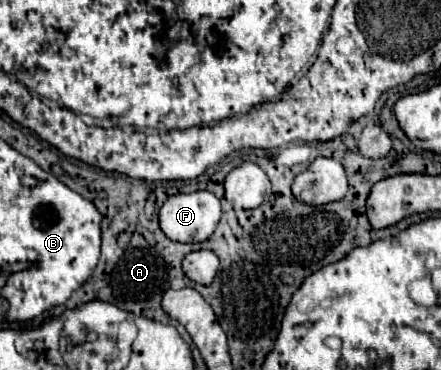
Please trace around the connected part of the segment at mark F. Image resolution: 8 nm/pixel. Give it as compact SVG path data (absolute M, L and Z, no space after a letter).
M212 192L170 196L160 210L160 228L174 242L204 242L220 220L220 200Z

